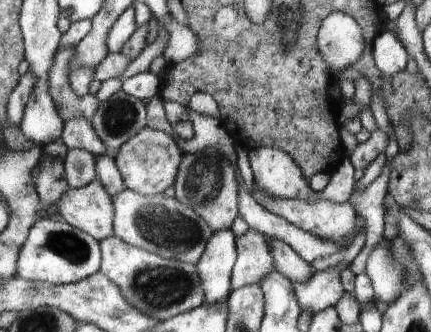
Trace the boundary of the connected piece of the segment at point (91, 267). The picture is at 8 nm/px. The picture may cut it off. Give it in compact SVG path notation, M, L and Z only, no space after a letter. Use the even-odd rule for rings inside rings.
M45 217L31 228L18 254L18 276L28 281L45 281L55 285L78 283L100 270L100 242L67 221Z

